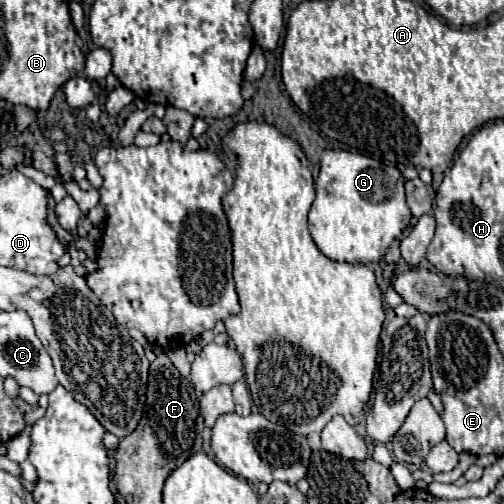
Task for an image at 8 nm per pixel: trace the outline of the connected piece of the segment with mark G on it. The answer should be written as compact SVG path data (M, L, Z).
M325 150L320 159L320 171L315 182L317 196L309 212L309 230L317 248L327 258L337 262L351 262L351 264L381 262L393 240L401 236L403 228L413 218L405 202L405 178L401 184L399 176L401 174L397 170L389 166L385 168L383 162L373 160L357 150Z

